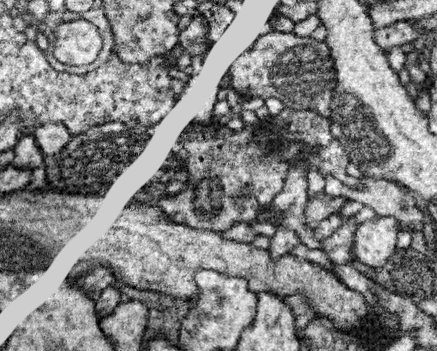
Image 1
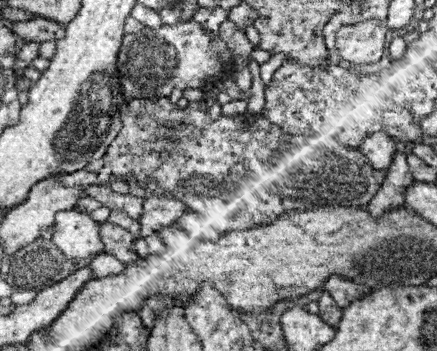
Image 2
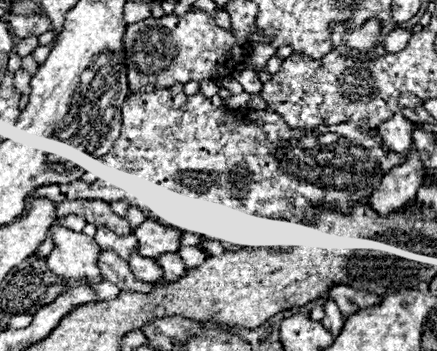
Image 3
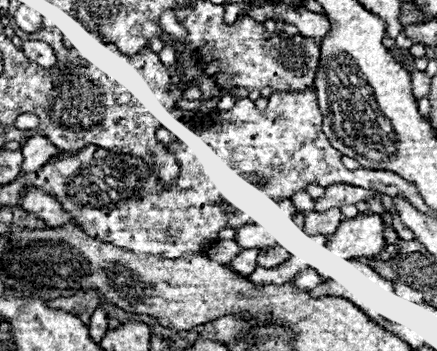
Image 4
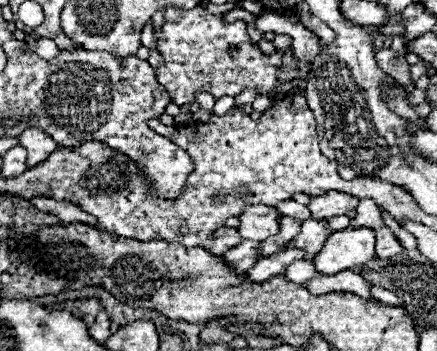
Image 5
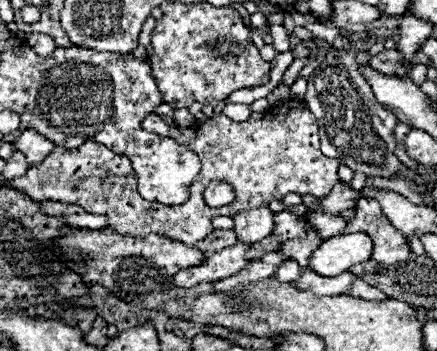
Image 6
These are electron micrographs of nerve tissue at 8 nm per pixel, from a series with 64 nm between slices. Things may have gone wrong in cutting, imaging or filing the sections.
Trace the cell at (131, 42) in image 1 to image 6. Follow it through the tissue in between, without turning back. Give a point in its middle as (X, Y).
(106, 16)

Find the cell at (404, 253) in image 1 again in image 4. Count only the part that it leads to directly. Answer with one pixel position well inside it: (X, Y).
(409, 263)

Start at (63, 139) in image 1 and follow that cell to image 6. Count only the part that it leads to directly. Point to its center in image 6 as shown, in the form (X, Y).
(35, 148)

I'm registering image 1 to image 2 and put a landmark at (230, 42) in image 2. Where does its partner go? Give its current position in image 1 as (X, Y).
(203, 39)

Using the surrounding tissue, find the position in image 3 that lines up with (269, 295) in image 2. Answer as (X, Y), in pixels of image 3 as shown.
(271, 300)

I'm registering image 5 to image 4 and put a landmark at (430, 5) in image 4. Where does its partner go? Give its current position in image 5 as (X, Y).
(423, 13)

